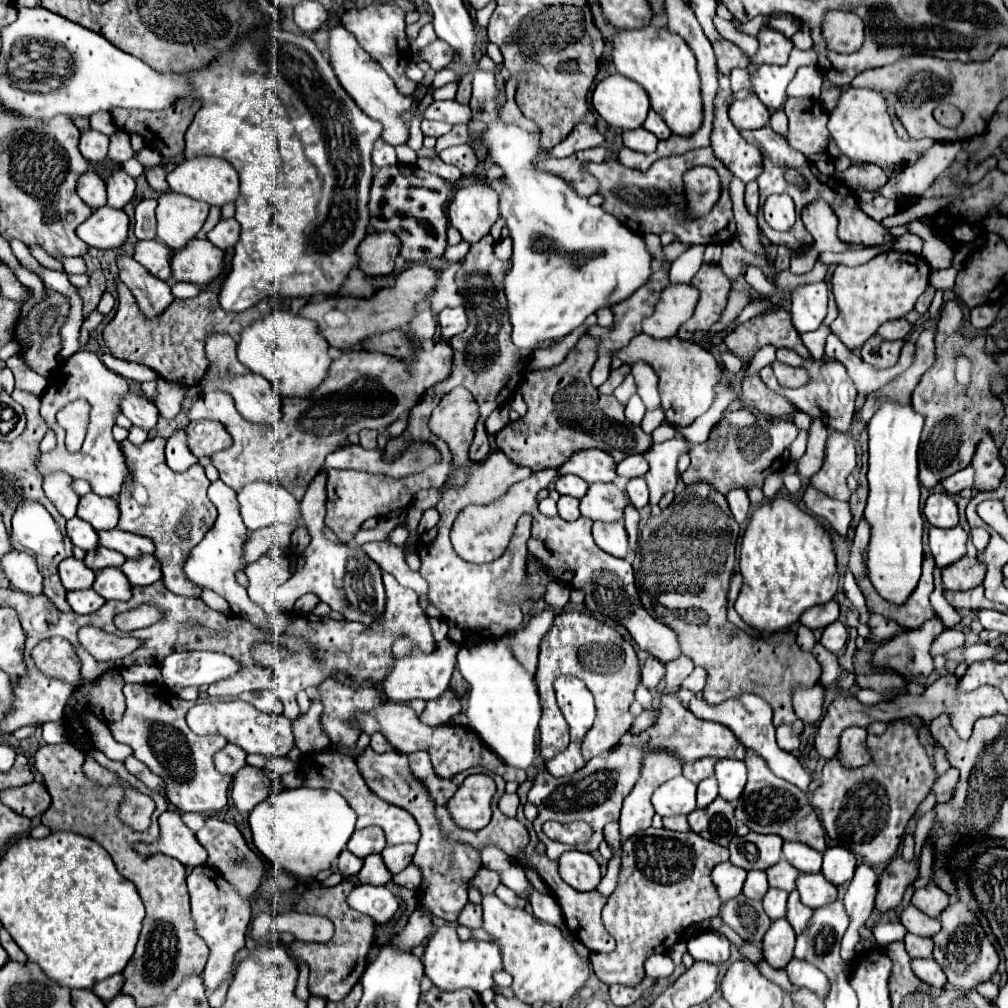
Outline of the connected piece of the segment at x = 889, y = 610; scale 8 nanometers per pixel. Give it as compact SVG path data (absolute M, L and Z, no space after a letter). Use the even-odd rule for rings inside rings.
M928 552L924 556L924 564L922 564L922 578L918 582L916 590L912 592L912 596L908 598L908 602L902 606L894 606L894 604L886 602L884 598L880 598L878 592L868 582L868 578L864 578L860 582L860 586L862 586L862 592L866 594L868 610L882 614L882 616L886 616L886 618L898 622L900 626L910 628L910 630L922 626L922 622L926 622L928 618L934 616L934 610L932 610L930 600L928 600L928 596L932 594L932 568L934 568L932 554Z

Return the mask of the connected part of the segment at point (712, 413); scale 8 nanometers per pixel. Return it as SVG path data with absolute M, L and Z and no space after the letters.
M732 390L732 394L730 394L730 392L720 394L720 396L718 396L718 402L714 402L712 408L710 408L706 414L702 414L702 418L696 420L694 424L690 424L690 426L686 426L686 428L678 428L678 426L674 426L674 424L670 424L670 426L672 426L678 434L682 434L684 440L690 440L692 444L704 442L704 440L708 438L712 426L722 418L724 408L726 408L734 398L736 398L736 390Z

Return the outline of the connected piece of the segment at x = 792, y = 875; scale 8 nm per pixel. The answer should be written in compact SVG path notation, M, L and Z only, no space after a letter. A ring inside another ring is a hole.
M780 860L778 864L770 866L770 870L766 870L768 874L768 884L772 888L782 888L786 892L792 892L796 888L796 878L798 878L798 870L794 870L794 866L790 866L786 860Z

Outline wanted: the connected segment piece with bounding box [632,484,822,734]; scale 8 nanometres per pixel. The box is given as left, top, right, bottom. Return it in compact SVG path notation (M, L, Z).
M694 484L686 486L682 494L676 494L674 502L662 510L660 516L652 516L646 526L640 530L640 540L638 540L638 550L636 558L632 562L634 566L634 576L636 576L636 586L638 592L644 596L648 594L650 598L644 598L644 608L650 612L650 616L668 628L672 628L678 634L678 642L682 650L690 652L690 658L694 660L696 666L702 666L708 672L706 686L702 690L702 698L708 704L720 704L728 698L738 698L742 694L756 694L764 698L774 712L772 724L778 728L780 724L790 726L796 734L804 730L802 720L794 714L792 708L792 696L798 688L810 688L820 680L820 664L810 652L802 652L800 646L796 644L796 634L792 630L782 630L768 640L752 638L726 618L726 608L728 608L728 588L730 588L730 578L734 574L734 548L736 548L736 538L738 538L738 522L730 514L728 502L724 494L716 492L708 484Z

